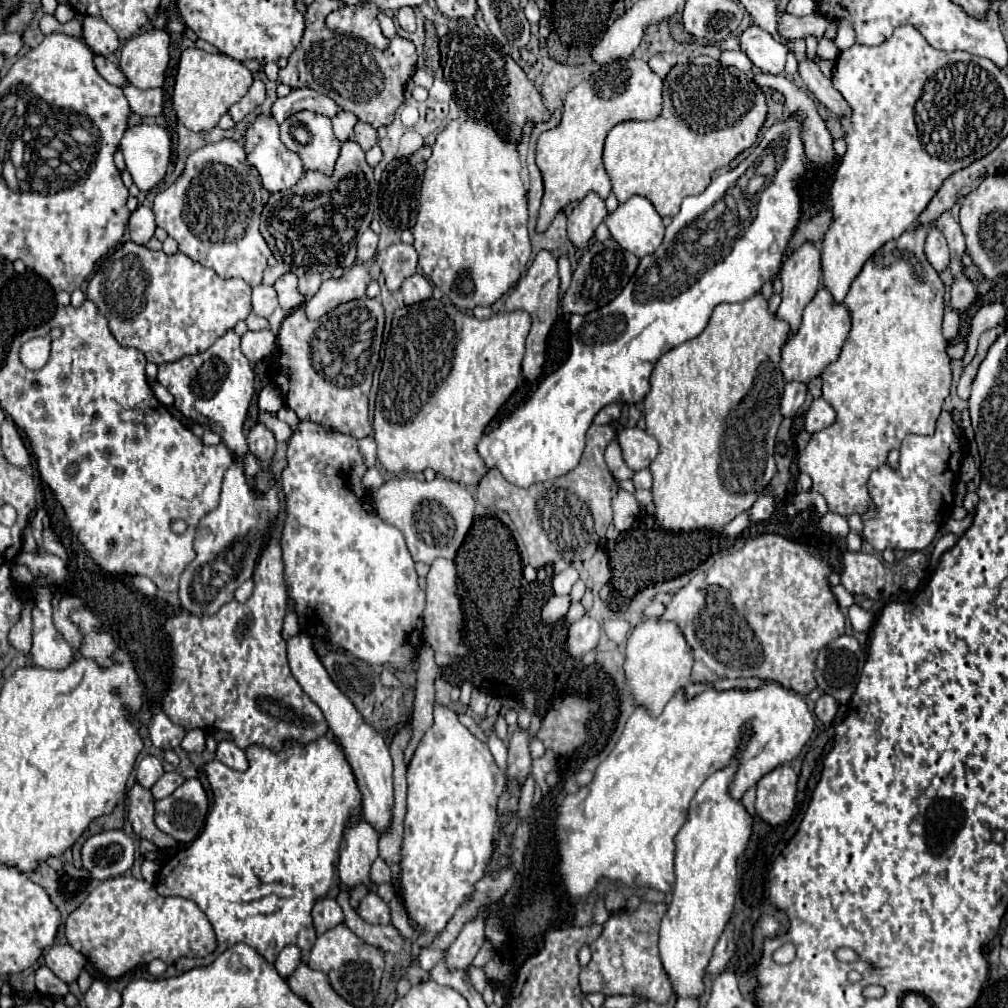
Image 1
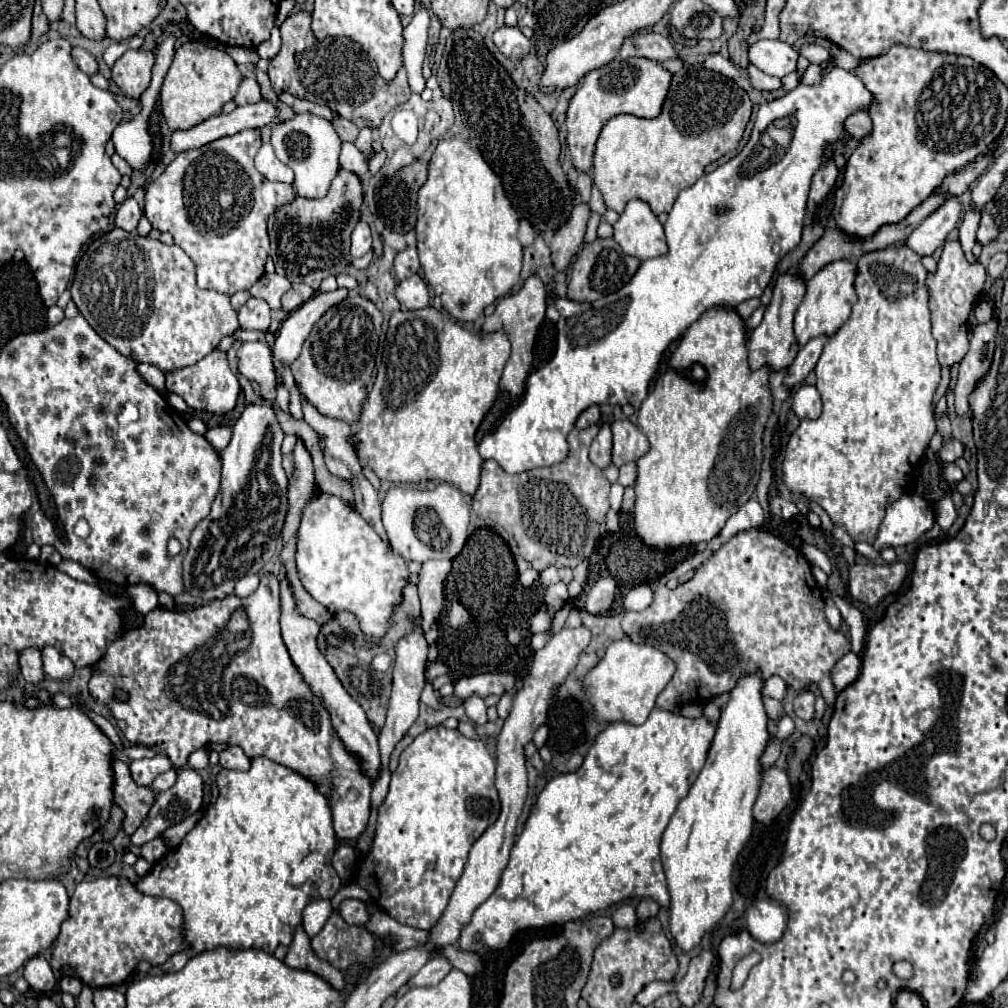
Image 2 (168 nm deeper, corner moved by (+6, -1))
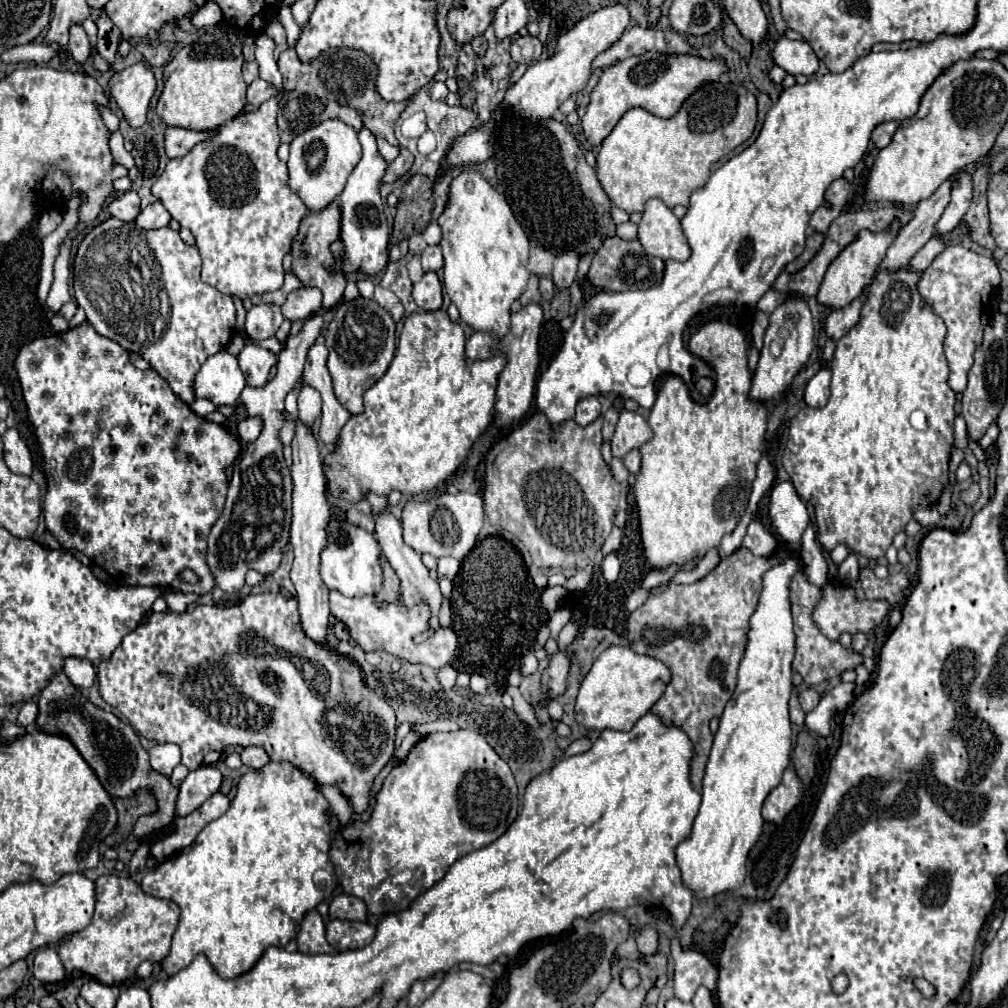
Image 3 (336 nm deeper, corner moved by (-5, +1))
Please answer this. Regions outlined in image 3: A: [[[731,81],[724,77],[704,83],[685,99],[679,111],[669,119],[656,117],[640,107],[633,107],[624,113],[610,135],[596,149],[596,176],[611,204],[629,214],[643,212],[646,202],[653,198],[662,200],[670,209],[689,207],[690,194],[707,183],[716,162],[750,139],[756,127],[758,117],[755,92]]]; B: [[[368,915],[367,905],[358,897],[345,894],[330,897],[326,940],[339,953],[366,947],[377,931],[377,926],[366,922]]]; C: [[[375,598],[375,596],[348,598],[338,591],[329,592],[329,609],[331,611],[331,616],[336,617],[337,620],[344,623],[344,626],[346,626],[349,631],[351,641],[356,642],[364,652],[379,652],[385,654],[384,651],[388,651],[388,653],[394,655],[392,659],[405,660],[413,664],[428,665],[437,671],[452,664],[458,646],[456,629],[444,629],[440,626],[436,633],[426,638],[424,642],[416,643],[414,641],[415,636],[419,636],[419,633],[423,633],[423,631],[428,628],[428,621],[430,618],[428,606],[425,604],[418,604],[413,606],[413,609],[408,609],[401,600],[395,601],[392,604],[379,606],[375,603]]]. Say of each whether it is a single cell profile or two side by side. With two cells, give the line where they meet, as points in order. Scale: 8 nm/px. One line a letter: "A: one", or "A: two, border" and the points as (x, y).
A: one
B: two, border (329, 918), (347, 919), (365, 922)
C: one

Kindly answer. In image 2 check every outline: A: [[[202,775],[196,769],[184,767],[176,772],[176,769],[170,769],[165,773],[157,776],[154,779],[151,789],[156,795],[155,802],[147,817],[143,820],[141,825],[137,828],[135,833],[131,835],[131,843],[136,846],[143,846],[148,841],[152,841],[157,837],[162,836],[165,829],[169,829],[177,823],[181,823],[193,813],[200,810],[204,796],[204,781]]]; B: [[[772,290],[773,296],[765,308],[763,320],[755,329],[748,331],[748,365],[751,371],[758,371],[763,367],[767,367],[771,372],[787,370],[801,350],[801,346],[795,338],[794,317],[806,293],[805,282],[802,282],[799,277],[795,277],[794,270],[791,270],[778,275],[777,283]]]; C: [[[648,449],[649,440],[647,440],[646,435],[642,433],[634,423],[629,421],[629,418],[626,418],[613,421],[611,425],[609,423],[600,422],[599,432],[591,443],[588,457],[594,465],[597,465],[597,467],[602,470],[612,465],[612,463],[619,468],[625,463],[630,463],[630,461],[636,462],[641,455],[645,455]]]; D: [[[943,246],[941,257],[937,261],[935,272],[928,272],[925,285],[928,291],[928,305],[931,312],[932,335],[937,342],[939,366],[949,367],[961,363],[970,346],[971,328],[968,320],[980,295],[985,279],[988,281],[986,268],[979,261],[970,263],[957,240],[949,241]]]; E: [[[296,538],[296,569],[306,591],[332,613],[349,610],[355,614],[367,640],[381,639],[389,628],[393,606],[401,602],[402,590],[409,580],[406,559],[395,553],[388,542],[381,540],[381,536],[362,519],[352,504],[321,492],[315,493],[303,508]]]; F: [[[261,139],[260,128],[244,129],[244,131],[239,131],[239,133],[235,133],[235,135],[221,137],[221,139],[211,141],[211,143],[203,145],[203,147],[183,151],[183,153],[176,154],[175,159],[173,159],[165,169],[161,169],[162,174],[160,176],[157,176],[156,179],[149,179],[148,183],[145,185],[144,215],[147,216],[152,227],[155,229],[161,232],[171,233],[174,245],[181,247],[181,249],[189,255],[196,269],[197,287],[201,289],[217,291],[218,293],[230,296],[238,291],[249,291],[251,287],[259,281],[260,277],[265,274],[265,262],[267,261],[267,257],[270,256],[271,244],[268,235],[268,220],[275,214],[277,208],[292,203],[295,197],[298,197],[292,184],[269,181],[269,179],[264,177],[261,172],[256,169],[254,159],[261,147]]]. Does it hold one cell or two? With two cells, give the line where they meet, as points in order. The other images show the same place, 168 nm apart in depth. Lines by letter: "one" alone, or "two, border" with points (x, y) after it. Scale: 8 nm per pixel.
A: two, border (177, 772), (173, 784), (156, 795)
B: one
C: two, border (610, 425), (612, 443), (610, 459), (612, 462)
D: one
E: one
F: one

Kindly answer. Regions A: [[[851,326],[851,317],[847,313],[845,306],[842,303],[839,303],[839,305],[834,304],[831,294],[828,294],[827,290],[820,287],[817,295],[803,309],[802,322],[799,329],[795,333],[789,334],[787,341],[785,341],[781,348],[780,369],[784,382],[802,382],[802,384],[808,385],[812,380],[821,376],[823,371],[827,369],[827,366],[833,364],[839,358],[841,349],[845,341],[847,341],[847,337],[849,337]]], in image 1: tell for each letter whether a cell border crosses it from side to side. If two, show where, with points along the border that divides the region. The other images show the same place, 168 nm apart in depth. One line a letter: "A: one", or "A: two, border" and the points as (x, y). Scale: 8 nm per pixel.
A: one

